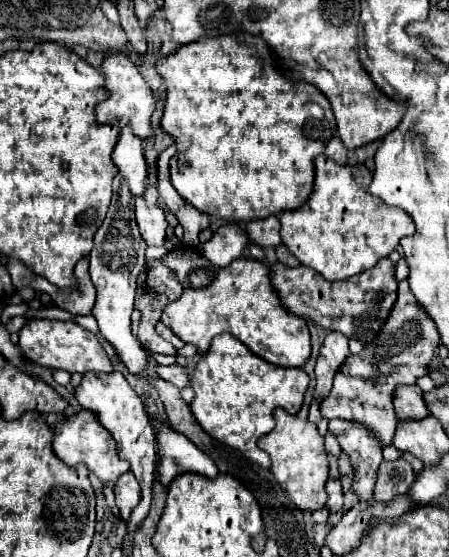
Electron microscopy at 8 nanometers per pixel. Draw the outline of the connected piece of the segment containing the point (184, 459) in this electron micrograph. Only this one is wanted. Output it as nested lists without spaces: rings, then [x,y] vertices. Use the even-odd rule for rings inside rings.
[[[155,422],[157,426],[157,450],[159,450],[159,466],[157,466],[157,478],[165,482],[165,488],[173,482],[173,478],[181,474],[201,474],[205,478],[217,476],[217,466],[201,452],[189,438],[183,434],[177,434],[163,422]]]

